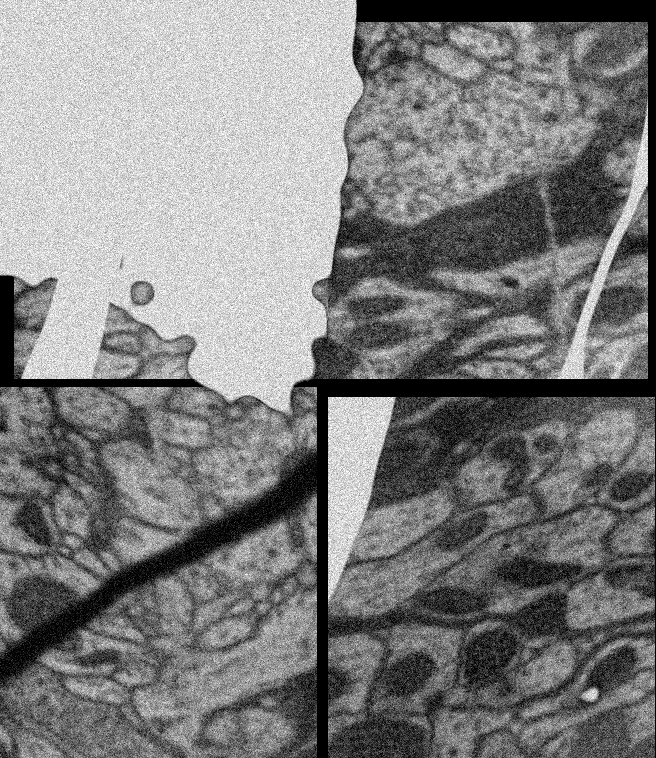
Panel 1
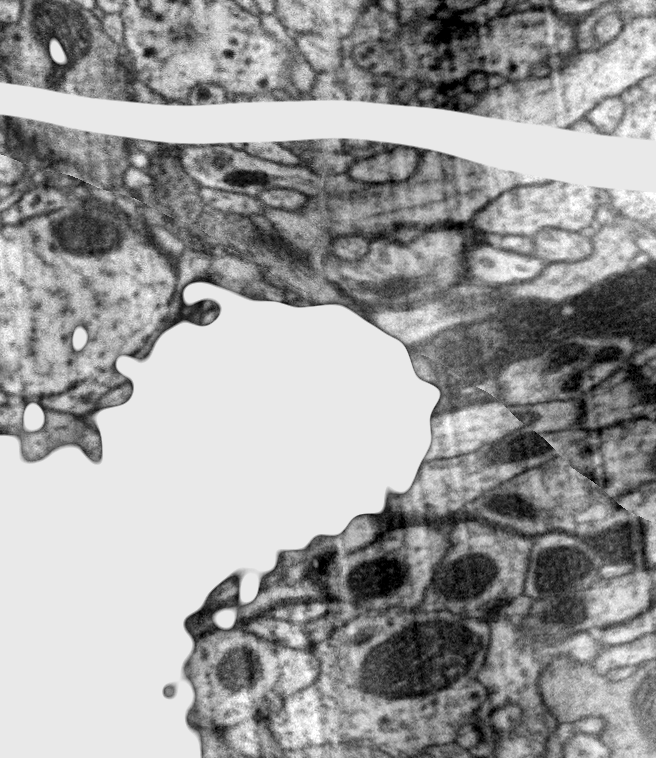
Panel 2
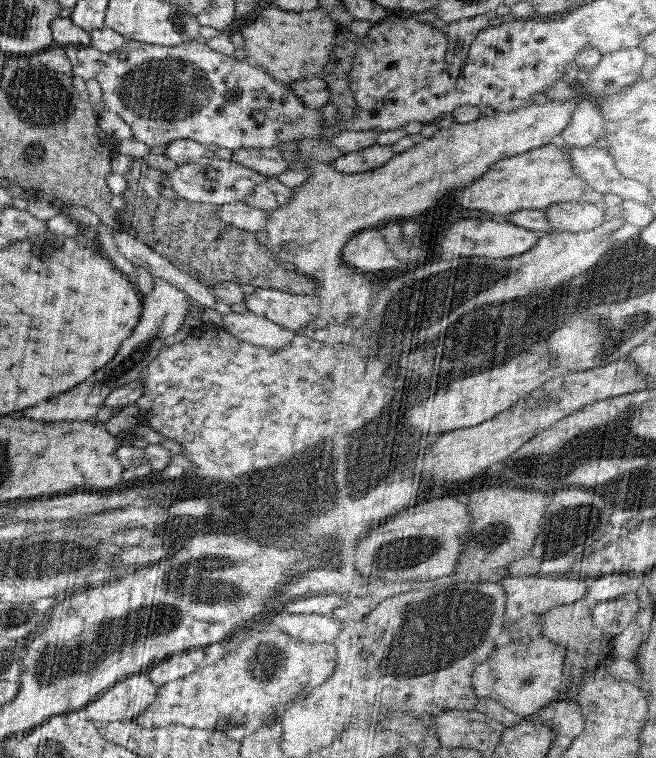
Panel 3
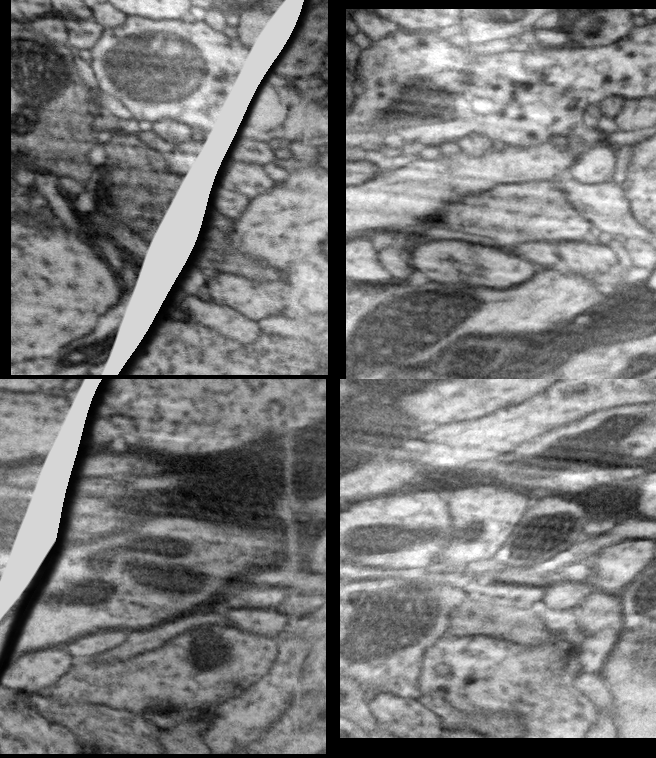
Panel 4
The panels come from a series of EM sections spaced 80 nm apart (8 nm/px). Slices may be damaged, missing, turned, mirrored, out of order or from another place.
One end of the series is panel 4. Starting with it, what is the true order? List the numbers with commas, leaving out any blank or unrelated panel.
4, 3, 1, 2

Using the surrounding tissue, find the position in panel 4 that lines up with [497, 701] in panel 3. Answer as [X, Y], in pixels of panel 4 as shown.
[439, 693]

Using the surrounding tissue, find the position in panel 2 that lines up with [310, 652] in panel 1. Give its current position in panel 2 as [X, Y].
[463, 200]

